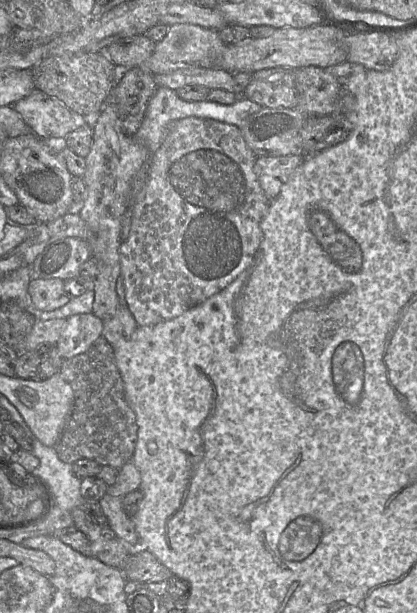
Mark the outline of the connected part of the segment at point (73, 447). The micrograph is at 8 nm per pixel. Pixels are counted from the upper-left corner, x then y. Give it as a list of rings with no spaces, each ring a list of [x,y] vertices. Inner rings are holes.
[[[101,335],[87,351],[66,359],[58,372],[69,383],[74,394],[70,417],[54,446],[58,458],[67,464],[73,464],[80,459],[91,459],[100,466],[108,465],[120,470],[133,457],[138,425],[136,414],[125,398],[124,384],[115,361],[112,345]]]

